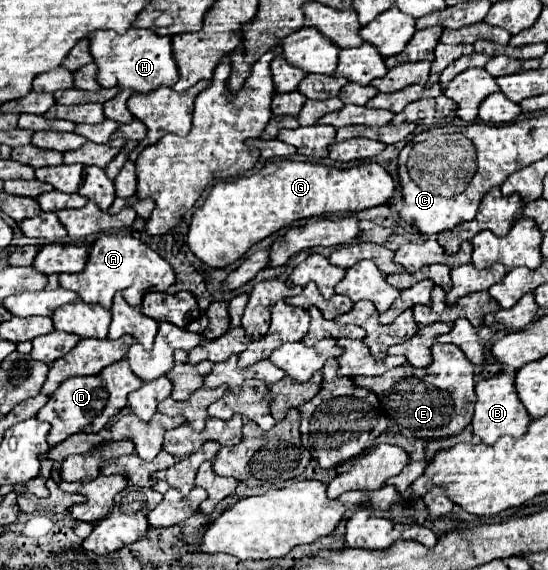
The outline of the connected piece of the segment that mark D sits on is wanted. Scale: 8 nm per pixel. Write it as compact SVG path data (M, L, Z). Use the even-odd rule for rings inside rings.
M126 359L106 367L100 375L94 377L70 377L56 389L56 393L50 395L48 403L38 413L40 421L48 421L52 425L48 433L48 445L54 447L78 431L82 433L102 431L106 423L126 407L128 393L136 391L140 385L142 381L132 373Z

